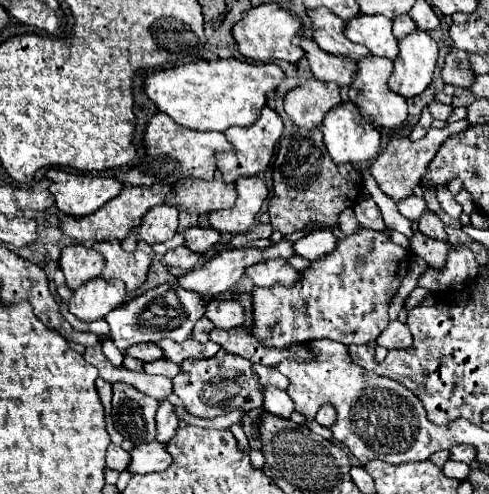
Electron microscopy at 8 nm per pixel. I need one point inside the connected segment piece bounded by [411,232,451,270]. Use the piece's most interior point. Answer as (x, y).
(435, 253)

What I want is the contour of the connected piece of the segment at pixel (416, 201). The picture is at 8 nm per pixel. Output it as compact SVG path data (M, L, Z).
M411 196L411 198L403 200L403 202L399 202L397 208L405 218L409 218L411 222L417 222L421 218L421 214L427 210L427 202L423 198L419 198L419 196Z

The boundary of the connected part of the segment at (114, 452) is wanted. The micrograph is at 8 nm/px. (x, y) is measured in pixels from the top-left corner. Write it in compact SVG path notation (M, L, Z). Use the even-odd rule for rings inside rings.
M109 444L109 450L107 450L107 468L123 472L123 470L129 468L129 464L131 464L131 454L127 450L123 450L121 446L117 446L117 444Z

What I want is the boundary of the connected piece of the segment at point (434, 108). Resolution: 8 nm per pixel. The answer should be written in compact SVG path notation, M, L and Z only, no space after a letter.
M433 100L433 102L429 104L429 110L431 110L433 118L437 118L437 120L447 120L447 118L451 116L451 112L453 112L453 106L449 106L449 104L441 104L441 102Z

